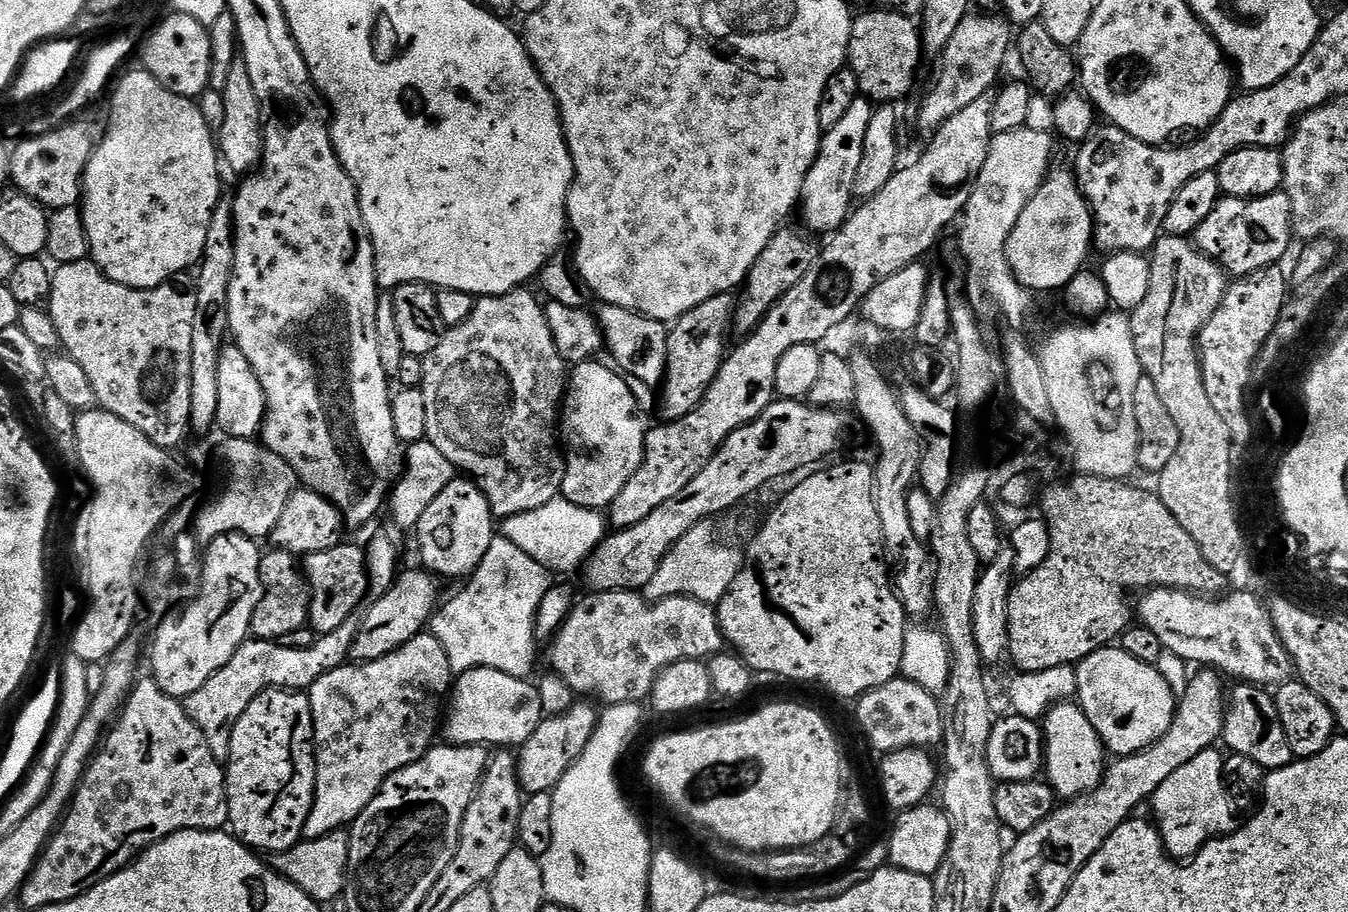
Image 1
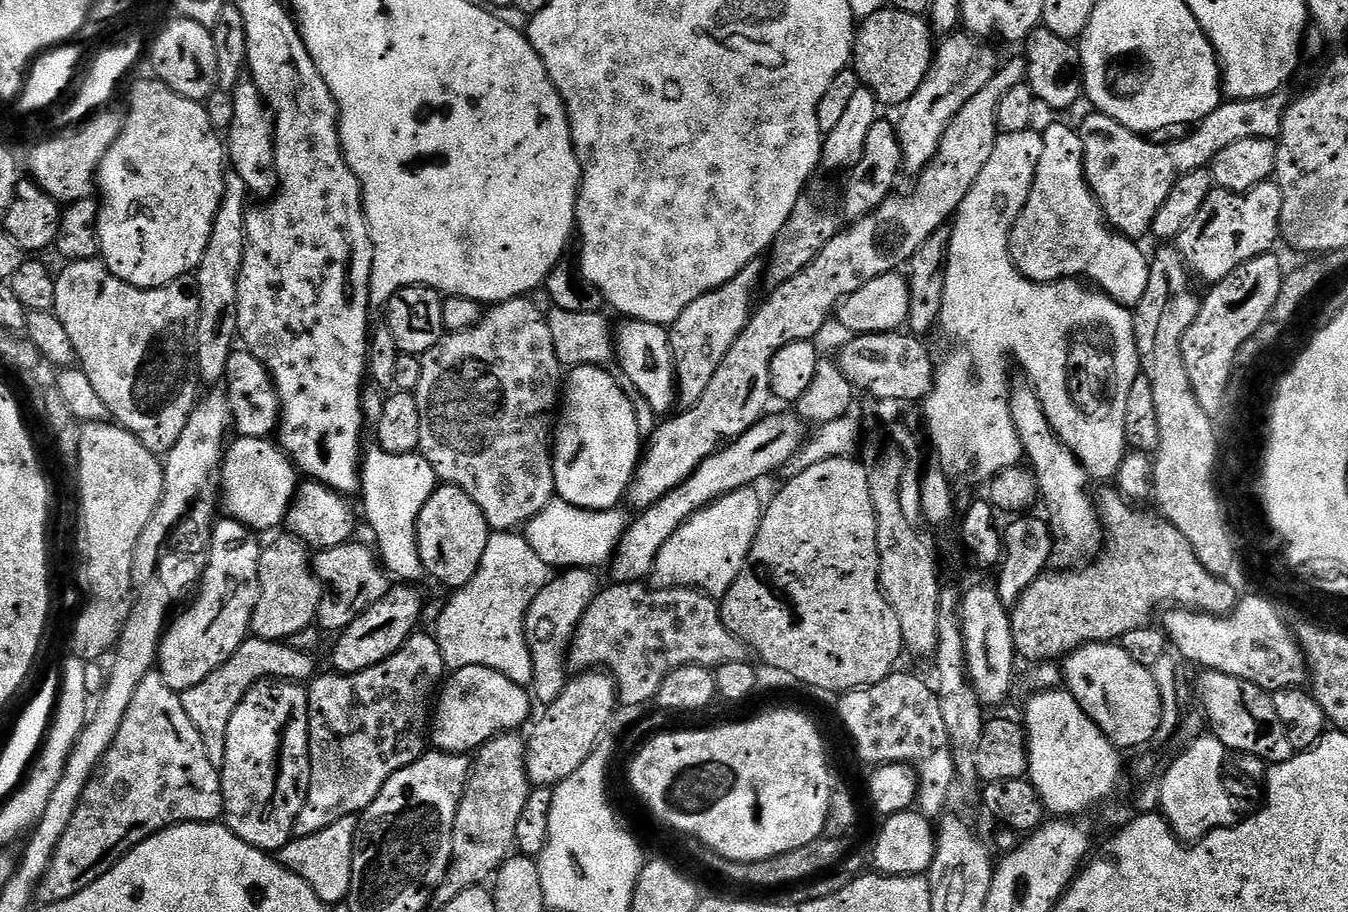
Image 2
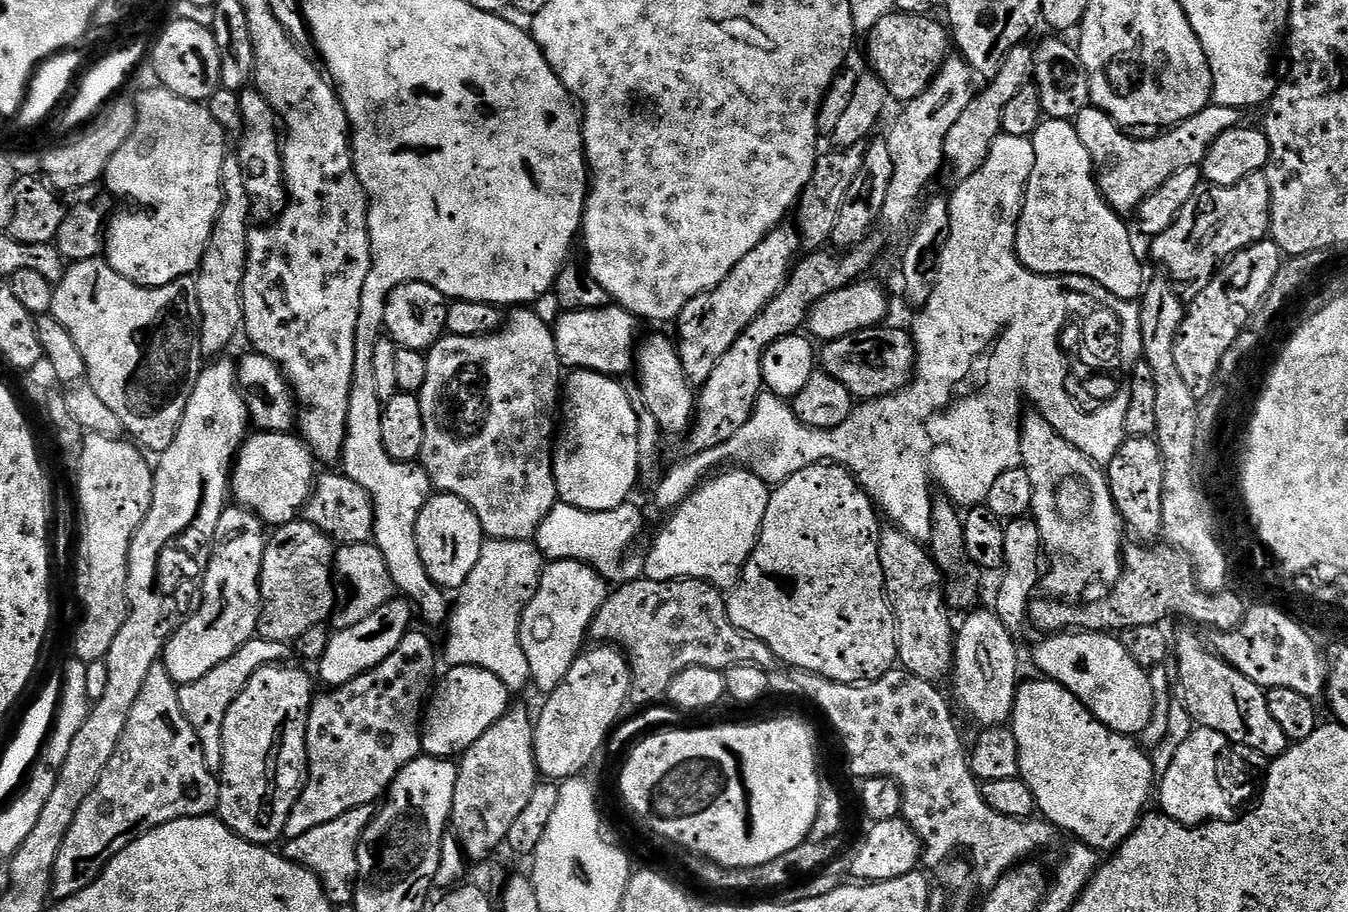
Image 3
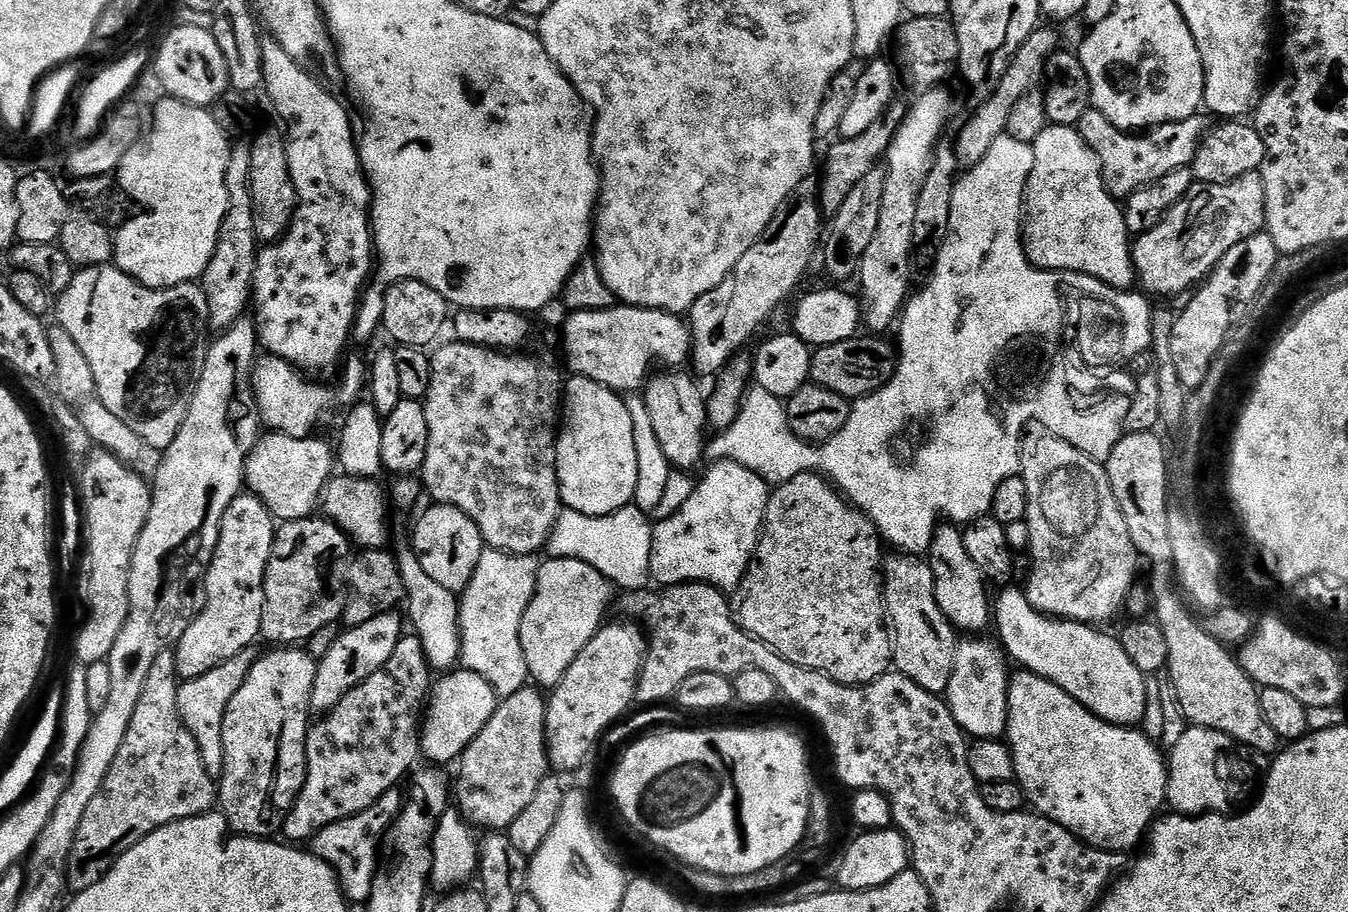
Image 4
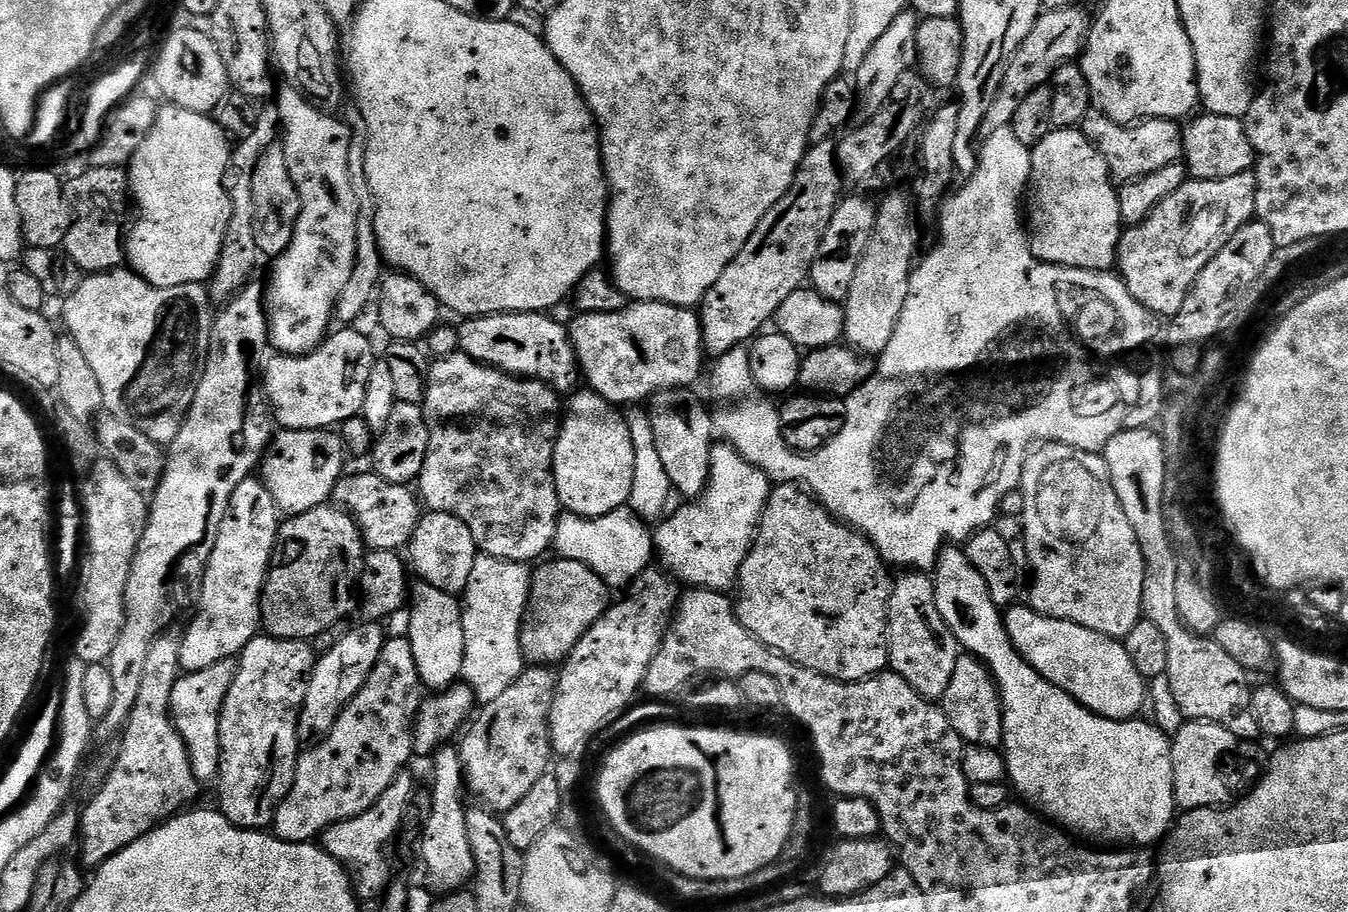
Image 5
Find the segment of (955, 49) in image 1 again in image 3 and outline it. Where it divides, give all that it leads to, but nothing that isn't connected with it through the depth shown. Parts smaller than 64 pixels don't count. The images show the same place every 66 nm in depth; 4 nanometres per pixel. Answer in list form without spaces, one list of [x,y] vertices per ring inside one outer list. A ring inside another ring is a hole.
[[[949,55],[940,67],[940,73],[932,79],[930,86],[918,98],[907,101],[896,120],[896,125],[886,133],[890,154],[894,161],[894,178],[890,178],[890,190],[886,194],[886,206],[882,206],[882,220],[892,228],[900,228],[908,219],[911,221],[921,207],[920,195],[928,183],[945,167],[944,147],[946,134],[950,134],[954,122],[962,110],[970,106],[976,97],[977,85],[972,85],[974,73],[963,56]]]

